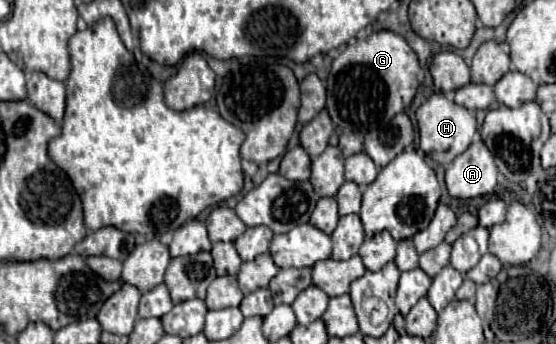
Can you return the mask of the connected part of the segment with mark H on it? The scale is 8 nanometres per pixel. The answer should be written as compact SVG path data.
M434 94L416 110L416 120L420 128L420 148L430 156L434 162L448 166L456 156L460 156L472 142L472 136L478 130L474 112L466 110L464 106L456 104L454 100L446 98L444 94Z

